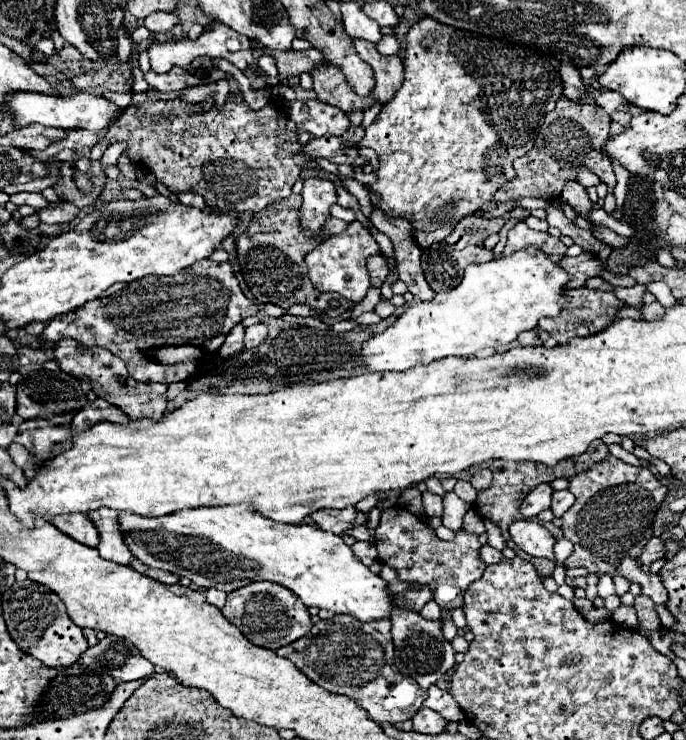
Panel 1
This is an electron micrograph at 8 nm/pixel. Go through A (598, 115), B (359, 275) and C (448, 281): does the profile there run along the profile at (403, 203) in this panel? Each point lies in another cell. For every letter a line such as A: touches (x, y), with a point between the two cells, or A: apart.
A: touches (527, 151)
B: apart
C: touches (432, 244)

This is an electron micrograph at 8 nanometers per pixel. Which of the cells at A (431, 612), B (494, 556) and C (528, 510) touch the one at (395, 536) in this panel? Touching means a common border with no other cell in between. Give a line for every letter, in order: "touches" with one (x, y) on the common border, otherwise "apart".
A: touches (438, 605)
B: touches (481, 557)
C: apart

